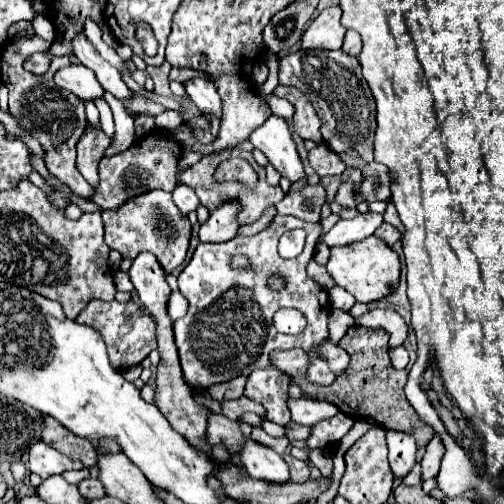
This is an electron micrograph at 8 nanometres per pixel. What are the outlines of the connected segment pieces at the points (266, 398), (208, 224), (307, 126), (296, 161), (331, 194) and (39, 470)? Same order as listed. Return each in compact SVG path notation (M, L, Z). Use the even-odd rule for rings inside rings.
M276 366L256 368L256 372L248 376L244 396L264 406L266 410L264 418L280 426L286 426L290 422L290 410L286 406L288 386L290 386L290 380L286 372L278 370ZM278 380L280 380L280 392L278 392Z
M226 200L216 208L216 212L210 212L208 220L200 224L200 242L228 242L238 234L240 228L240 204L238 200Z
M276 86L274 94L280 96L280 98L286 98L288 102L294 104L294 108L296 108L296 114L294 114L296 134L300 134L306 140L320 142L322 140L322 134L320 134L322 124L320 124L320 118L316 114L316 110L308 102L308 98L300 90L296 90L292 86Z
M270 116L260 128L252 132L250 142L254 148L264 152L268 162L290 182L304 178L304 164L298 156L296 142L284 118Z
M326 176L323 177L322 183L324 184L327 192L327 203L331 204L334 201L335 195L341 185L341 177L340 176Z
M34 442L28 452L28 468L30 472L36 472L40 478L48 478L66 470L82 470L84 464L80 464L80 460L72 460L60 454L44 442Z

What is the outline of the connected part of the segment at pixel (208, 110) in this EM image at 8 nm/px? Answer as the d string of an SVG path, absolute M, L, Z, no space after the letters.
M198 78L198 80L188 80L184 86L186 86L190 100L202 112L202 116L222 118L222 100L220 100L220 94L218 94L214 82Z

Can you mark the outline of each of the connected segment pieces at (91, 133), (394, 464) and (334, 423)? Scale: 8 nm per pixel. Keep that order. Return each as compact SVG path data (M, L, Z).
M90 126L86 128L84 136L78 142L78 170L88 180L90 186L98 184L98 162L102 160L108 144L110 144L108 136Z
M386 432L388 462L396 478L404 478L416 464L416 442L404 432Z
M338 412L336 416L318 422L312 428L312 436L306 442L310 448L326 448L332 442L338 442L352 428L352 424L354 420L350 416L344 416L342 412Z

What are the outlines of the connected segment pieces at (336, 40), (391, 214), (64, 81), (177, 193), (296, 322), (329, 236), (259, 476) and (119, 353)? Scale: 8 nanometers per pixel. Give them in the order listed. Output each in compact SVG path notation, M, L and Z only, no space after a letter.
M330 6L322 10L302 38L302 48L326 48L326 50L338 50L342 48L346 28L340 24L342 10L340 6Z
M388 202L388 208L386 208L386 212L384 212L384 222L390 222L392 226L396 226L396 228L404 234L404 224L400 222L398 212L396 212L396 208L394 208L394 204L392 204L392 202Z
M70 64L66 68L60 68L60 72L56 72L54 76L54 82L64 90L74 92L82 100L96 100L104 96L104 88L96 80L94 72L82 64Z
M178 184L172 194L174 194L174 202L176 202L176 206L180 208L182 214L188 214L188 212L196 210L198 204L200 204L194 188L188 188L186 184Z
M282 308L274 316L274 326L282 334L298 334L306 328L306 318L294 308Z
M366 212L360 214L352 220L338 220L336 226L332 226L324 236L322 236L322 244L326 244L328 248L334 246L346 246L358 240L364 240L368 236L372 236L376 232L376 228L382 224L382 214L374 214L374 212Z
M246 438L246 446L244 452L240 452L240 460L254 480L264 480L268 484L290 482L290 470L284 458L270 448L252 442L250 438Z
M92 300L80 312L76 322L92 326L94 330L98 330L102 334L102 338L106 342L106 348L108 348L110 364L116 370L140 364L156 348L156 322L148 314L144 314L142 306L134 300L124 302L124 304L116 302L116 300L112 300L112 302Z

